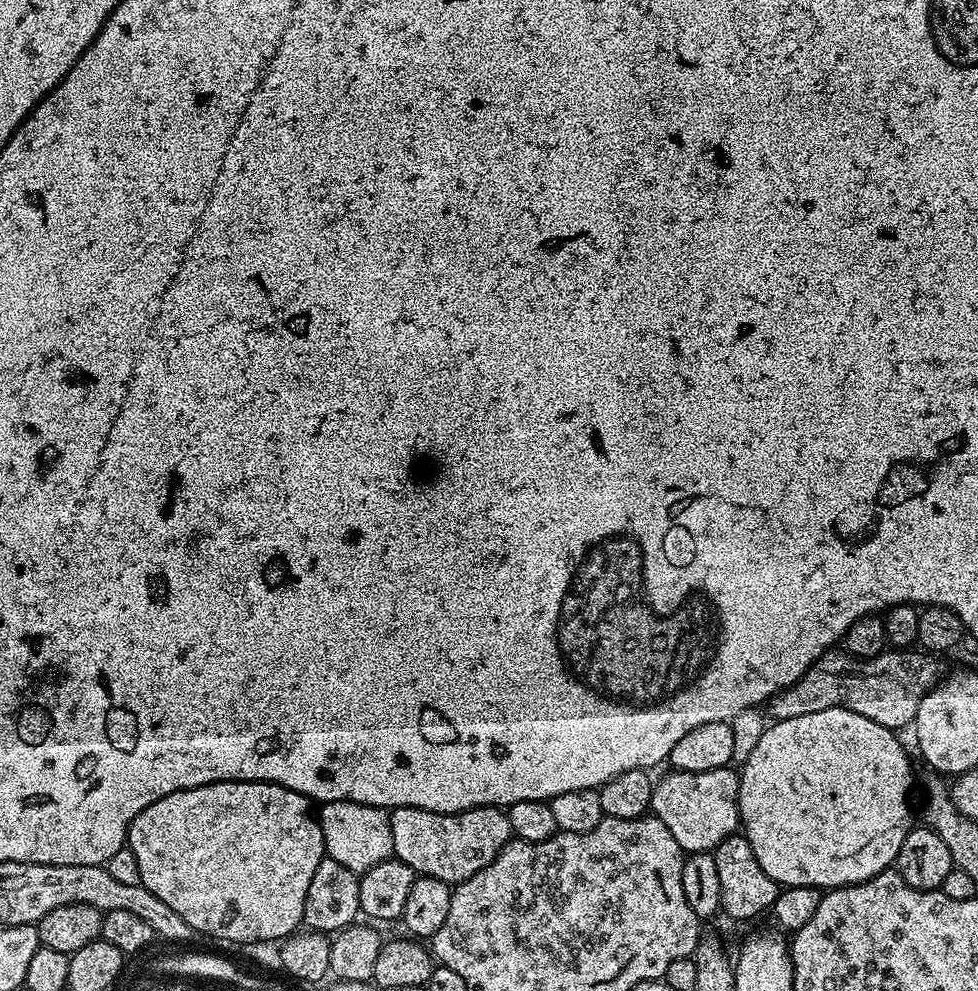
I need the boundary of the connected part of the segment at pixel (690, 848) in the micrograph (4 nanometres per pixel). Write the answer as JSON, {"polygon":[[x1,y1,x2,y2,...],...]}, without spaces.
{"polygon":[[732,766,705,772,668,770,661,780,655,781,650,812,674,834,674,842,678,842,685,853,711,853,740,828,739,785,740,773]]}

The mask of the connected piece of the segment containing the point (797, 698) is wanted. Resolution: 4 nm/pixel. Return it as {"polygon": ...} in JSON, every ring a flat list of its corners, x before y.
{"polygon":[[829,650,798,678,794,686,776,693,766,705,766,711,772,715,773,721,786,718,802,718,802,714,818,714,818,710,830,710,841,708,842,710,854,710,854,714,862,714,862,718,870,718,870,722,878,722,878,726,886,726,893,730,901,730,915,721,918,714,918,706,922,698,935,688,941,679,940,664,935,655,923,650,885,650,869,660,857,660,843,650]]}

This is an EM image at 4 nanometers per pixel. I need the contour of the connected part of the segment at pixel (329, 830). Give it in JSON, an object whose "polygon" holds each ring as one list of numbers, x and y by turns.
{"polygon":[[349,800,320,804,318,819,327,859,346,866,357,874,378,866,378,862,393,859,394,838,390,834,390,815,383,808,366,806]]}

